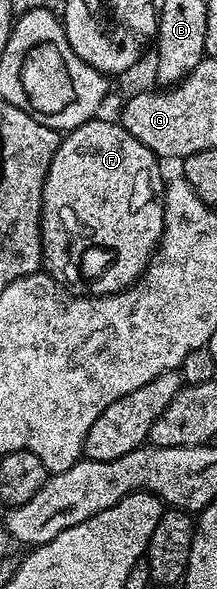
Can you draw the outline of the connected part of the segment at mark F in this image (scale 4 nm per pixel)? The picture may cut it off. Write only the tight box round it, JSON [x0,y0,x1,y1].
[41,117,163,295]

